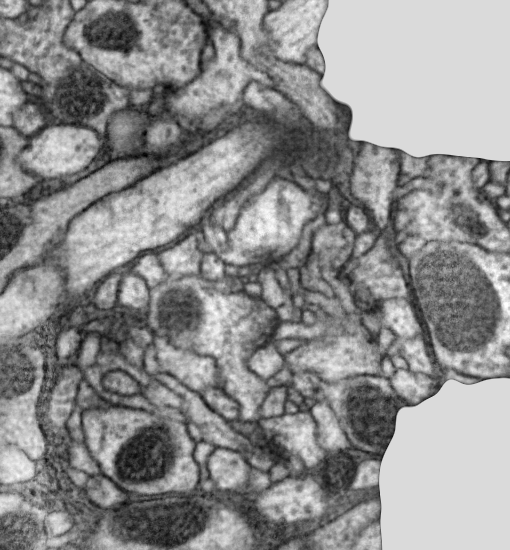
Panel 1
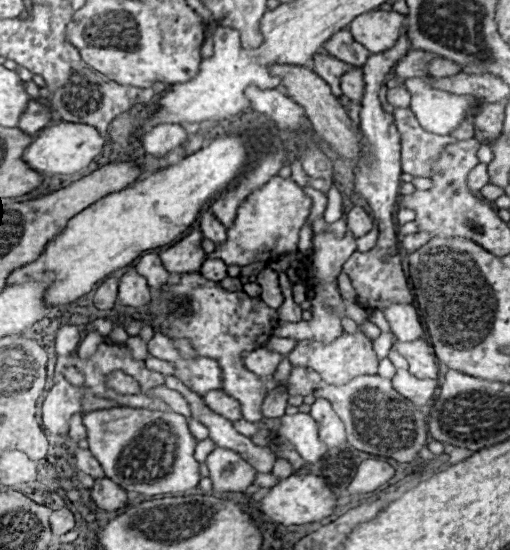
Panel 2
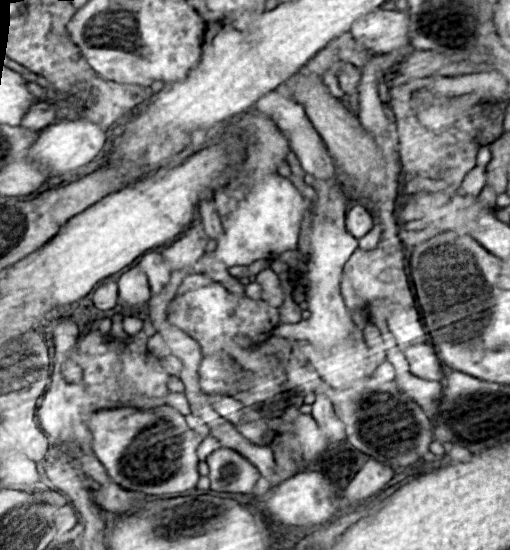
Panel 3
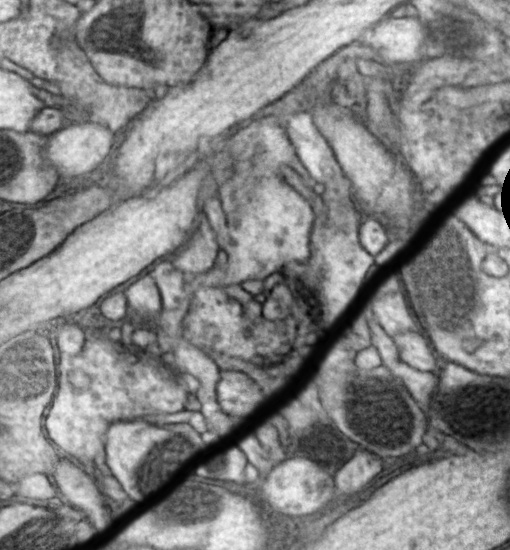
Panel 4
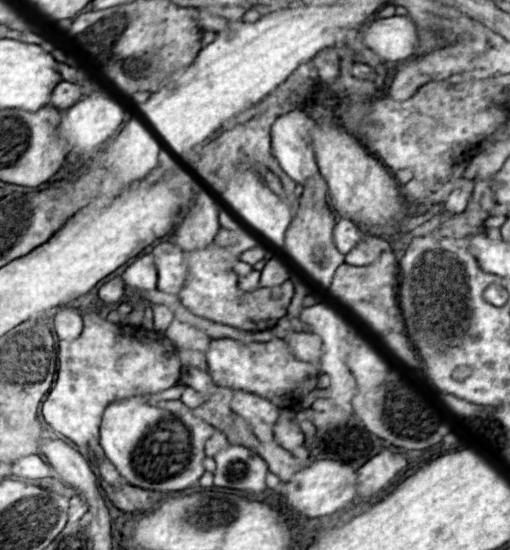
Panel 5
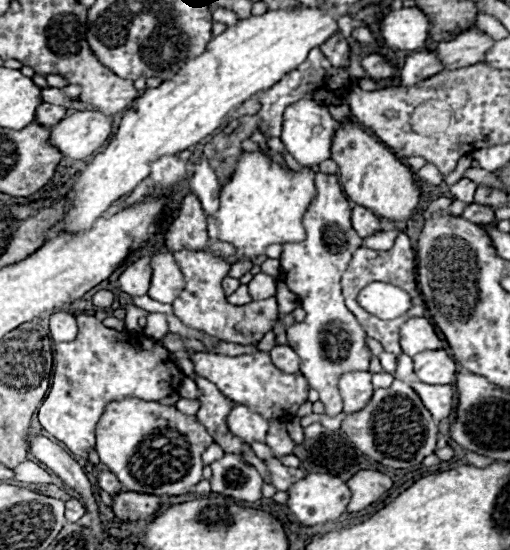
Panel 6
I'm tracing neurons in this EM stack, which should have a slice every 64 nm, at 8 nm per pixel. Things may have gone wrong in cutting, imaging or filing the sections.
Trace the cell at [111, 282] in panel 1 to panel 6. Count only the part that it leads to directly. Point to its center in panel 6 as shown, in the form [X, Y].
[105, 299]

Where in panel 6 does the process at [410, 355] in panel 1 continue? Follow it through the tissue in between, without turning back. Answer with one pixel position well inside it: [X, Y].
[435, 367]

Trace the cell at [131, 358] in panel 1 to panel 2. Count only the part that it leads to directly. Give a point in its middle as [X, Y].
[138, 348]

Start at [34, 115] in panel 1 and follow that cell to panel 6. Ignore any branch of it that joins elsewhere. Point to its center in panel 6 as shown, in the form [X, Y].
[47, 115]

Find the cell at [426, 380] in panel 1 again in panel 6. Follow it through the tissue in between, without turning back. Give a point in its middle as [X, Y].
[438, 399]

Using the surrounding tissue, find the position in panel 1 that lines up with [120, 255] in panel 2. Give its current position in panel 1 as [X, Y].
[120, 255]

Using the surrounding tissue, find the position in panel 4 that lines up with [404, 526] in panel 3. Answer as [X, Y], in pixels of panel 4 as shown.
[397, 518]

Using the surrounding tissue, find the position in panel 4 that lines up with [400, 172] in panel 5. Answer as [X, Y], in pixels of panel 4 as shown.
[425, 178]

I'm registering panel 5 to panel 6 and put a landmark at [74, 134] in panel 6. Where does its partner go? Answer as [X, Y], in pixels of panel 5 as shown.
[89, 117]

